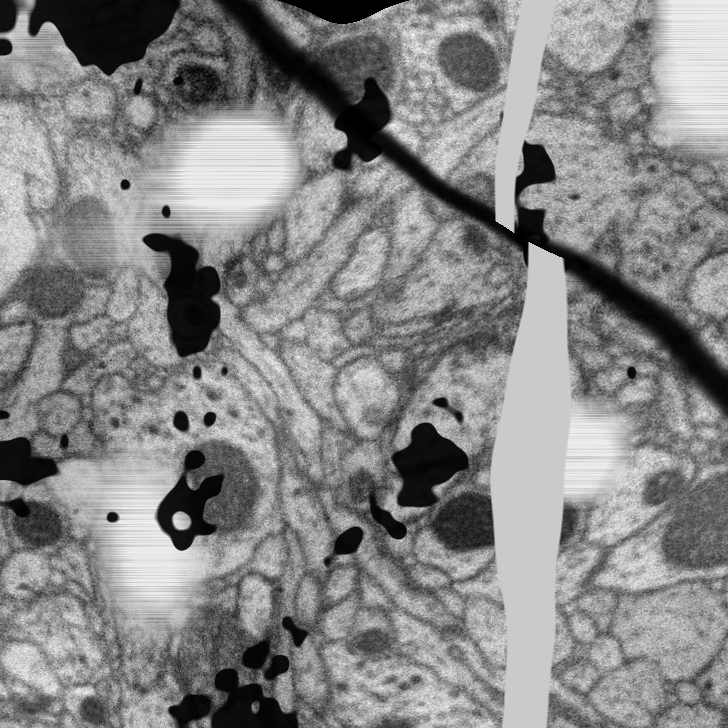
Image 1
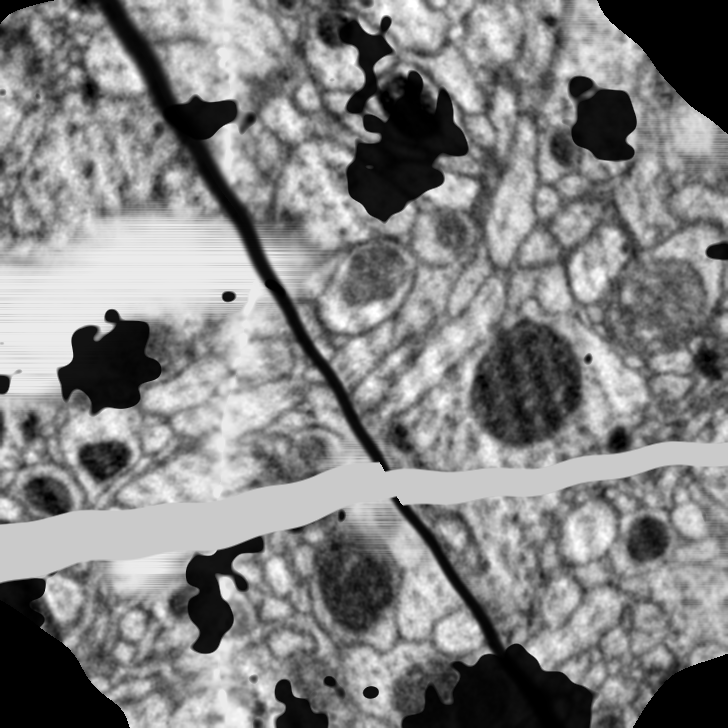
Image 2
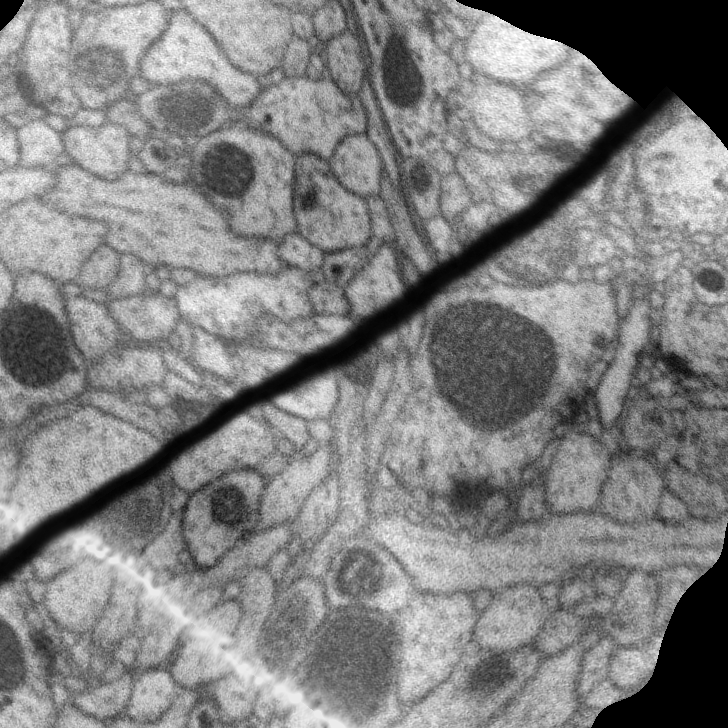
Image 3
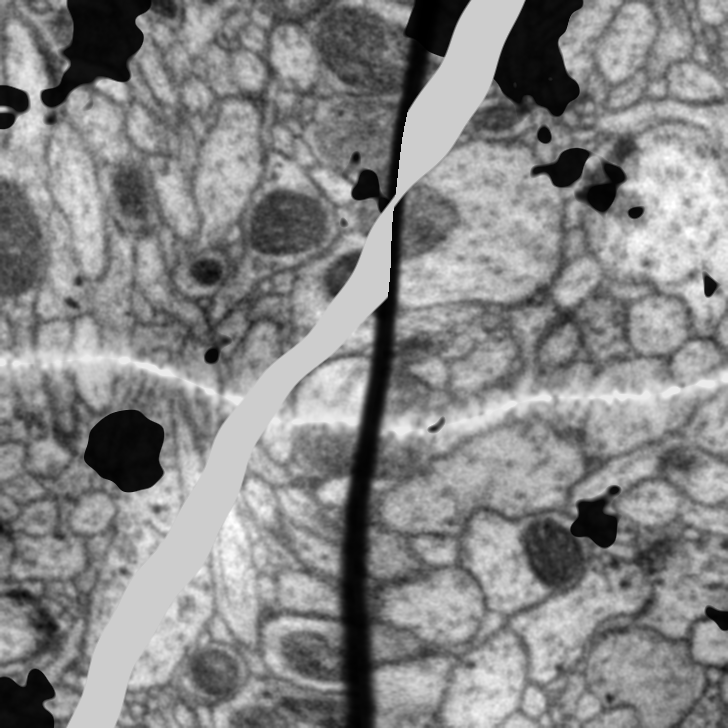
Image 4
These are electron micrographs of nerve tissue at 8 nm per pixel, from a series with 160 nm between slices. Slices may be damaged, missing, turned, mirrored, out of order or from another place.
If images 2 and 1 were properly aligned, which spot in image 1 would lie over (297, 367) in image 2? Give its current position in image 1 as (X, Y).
(318, 302)

